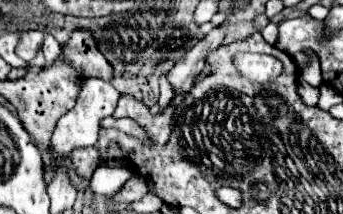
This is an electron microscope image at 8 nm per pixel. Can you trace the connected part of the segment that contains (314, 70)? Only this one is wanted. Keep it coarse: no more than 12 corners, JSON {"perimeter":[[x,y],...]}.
{"perimeter":[[313,53],[301,71],[301,79],[311,87],[321,87],[323,79],[319,60]]}

